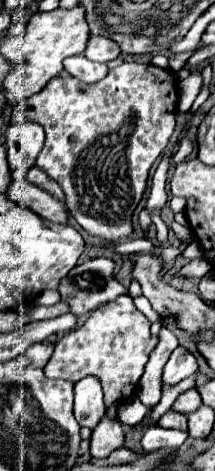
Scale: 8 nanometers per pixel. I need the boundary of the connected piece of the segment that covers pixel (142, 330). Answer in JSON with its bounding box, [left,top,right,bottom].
[45,294,157,406]

